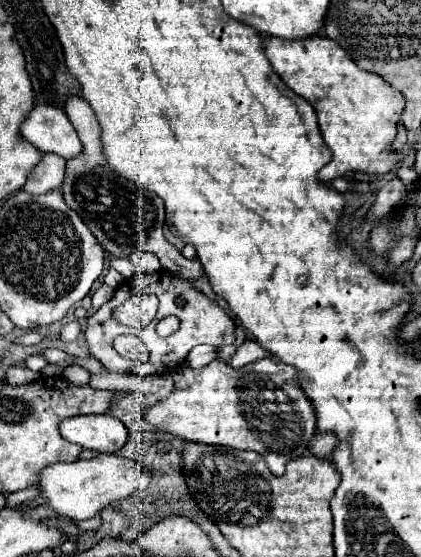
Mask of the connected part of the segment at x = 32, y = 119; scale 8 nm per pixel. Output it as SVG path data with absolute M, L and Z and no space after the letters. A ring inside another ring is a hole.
M35 103L29 111L21 125L21 135L39 151L55 153L63 159L71 159L83 149L65 111L59 111L59 107L43 107L43 103Z

